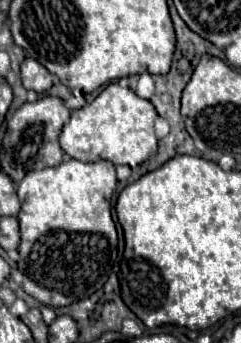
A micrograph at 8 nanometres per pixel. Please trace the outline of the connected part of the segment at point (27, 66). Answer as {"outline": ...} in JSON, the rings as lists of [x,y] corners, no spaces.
{"outline":[[[25,58],[21,64],[21,82],[27,90],[35,90],[37,94],[43,94],[53,86],[53,76],[37,60]]]}

